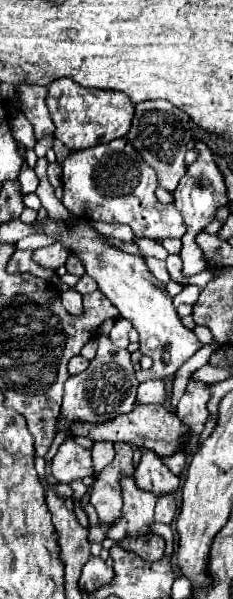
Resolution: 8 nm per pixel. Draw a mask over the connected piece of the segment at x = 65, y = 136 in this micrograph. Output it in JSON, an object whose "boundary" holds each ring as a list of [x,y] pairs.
{"boundary":[[[71,78],[55,80],[49,86],[47,106],[55,124],[55,138],[61,140],[73,152],[111,142],[115,138],[123,138],[129,132],[135,114],[135,106],[133,102],[129,102],[127,94],[115,90],[83,88]]]}

